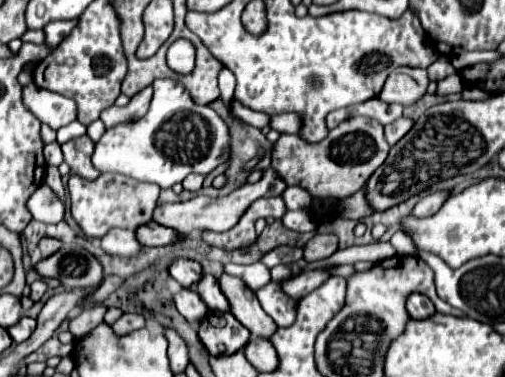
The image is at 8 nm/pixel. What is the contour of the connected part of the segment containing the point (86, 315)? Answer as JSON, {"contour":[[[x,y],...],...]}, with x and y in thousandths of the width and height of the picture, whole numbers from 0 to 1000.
{"contour":[[[192,809],[192,814],[172,814],[160,825],[156,841],[137,851],[137,878],[149,899],[168,894],[176,878],[184,878],[200,857],[200,825],[212,825],[212,814]]]}

